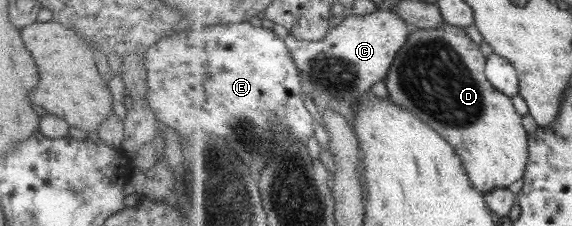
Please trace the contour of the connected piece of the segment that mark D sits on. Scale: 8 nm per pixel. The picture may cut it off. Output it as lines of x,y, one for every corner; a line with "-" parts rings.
446,22
434,29
411,29
408,42
397,53
386,78
390,99
432,125
441,137
452,144
464,162
473,189
487,194
497,189
508,189
513,182
524,178
529,164
529,134
523,128
523,115
513,106
513,100
495,88
486,76
488,57
471,40
467,30

